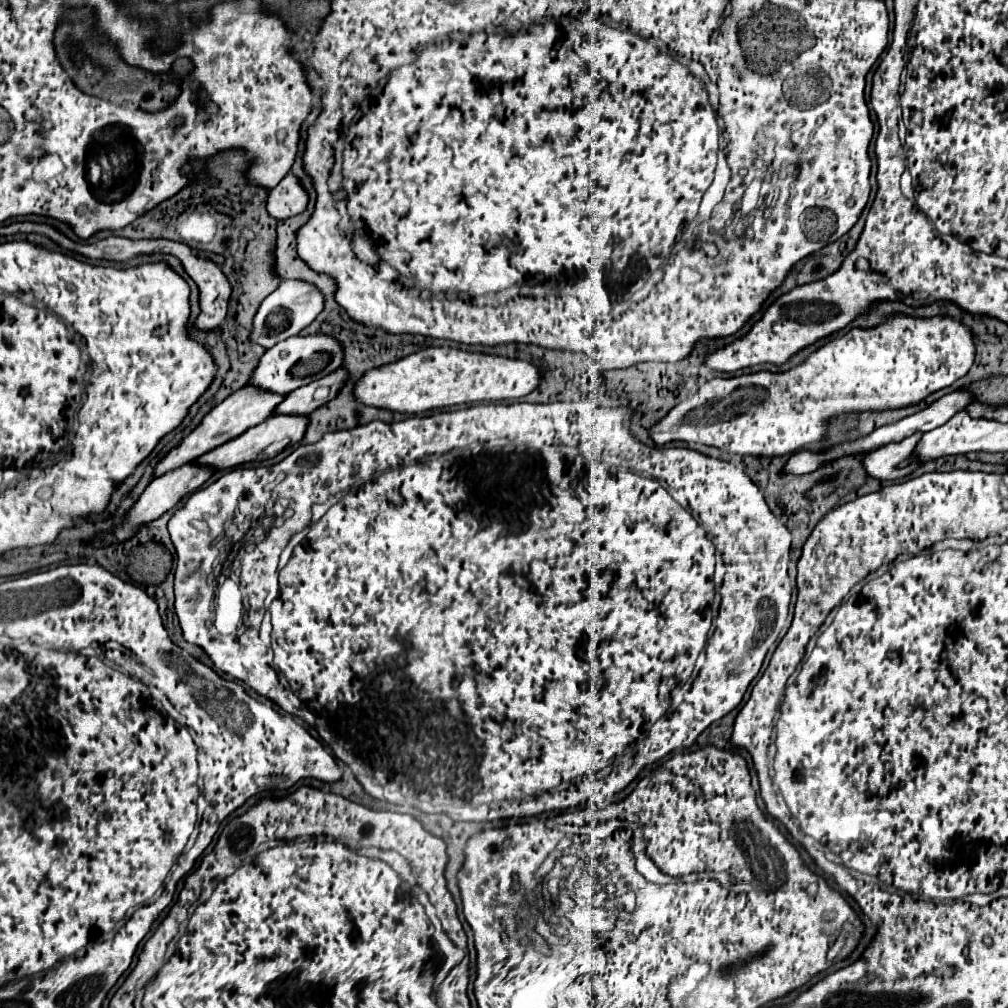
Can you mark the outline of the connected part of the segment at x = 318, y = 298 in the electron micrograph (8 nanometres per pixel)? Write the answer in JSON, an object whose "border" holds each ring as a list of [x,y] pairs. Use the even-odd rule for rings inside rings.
{"border":[[[283,280],[277,286],[277,290],[271,292],[259,306],[259,312],[253,322],[251,340],[265,348],[271,348],[281,340],[297,336],[305,326],[309,326],[321,314],[323,308],[325,308],[325,298],[317,286],[313,286],[305,280]]]}

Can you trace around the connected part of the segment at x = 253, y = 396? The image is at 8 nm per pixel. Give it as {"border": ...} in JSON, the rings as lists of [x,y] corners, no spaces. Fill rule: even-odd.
{"border":[[[249,386],[249,388],[237,390],[235,394],[231,394],[229,398],[225,398],[221,404],[217,404],[217,406],[203,418],[203,422],[201,422],[189,436],[185,436],[183,442],[181,442],[177,448],[173,448],[173,450],[161,460],[161,464],[155,468],[155,476],[161,476],[161,474],[165,474],[165,472],[169,472],[169,470],[173,470],[173,468],[185,464],[185,462],[191,462],[191,460],[203,456],[205,452],[209,452],[209,450],[221,446],[221,444],[225,444],[227,440],[233,440],[233,438],[241,436],[245,430],[249,430],[249,428],[261,424],[263,420],[267,420],[267,418],[271,416],[271,412],[273,412],[283,400],[285,400],[283,394],[275,394],[275,392],[269,392],[269,390],[265,390],[265,388],[257,388],[257,386]]]}

